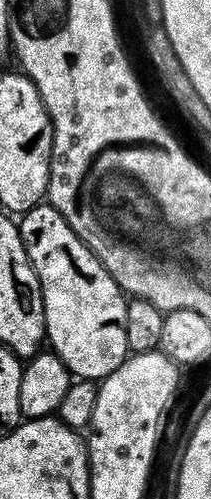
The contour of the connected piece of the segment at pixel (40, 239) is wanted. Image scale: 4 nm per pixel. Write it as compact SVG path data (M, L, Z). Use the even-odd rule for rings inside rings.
M40 204L33 207L17 222L20 240L39 278L40 292L43 294L45 338L49 344L51 341L50 349L76 379L102 380L108 378L129 357L127 345L129 302L105 267L95 259L94 252L74 234L71 222L63 219L64 215L54 205L51 205L52 207L47 205Z

